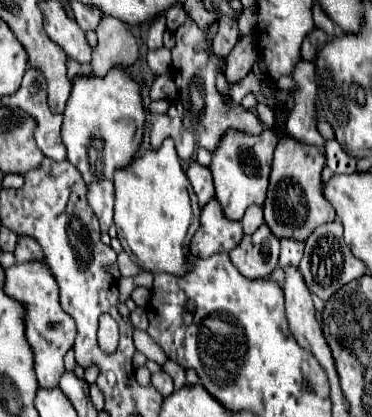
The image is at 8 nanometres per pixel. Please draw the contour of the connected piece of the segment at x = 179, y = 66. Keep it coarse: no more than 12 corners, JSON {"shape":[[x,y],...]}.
{"shape":[[217,20],[175,30],[183,126],[209,152],[229,128],[259,134],[253,112],[217,90]]}

